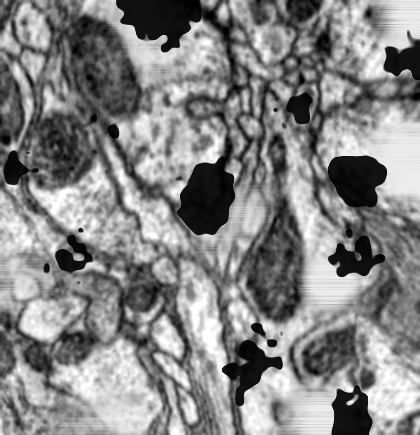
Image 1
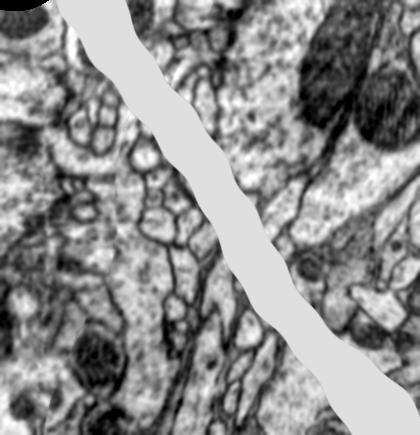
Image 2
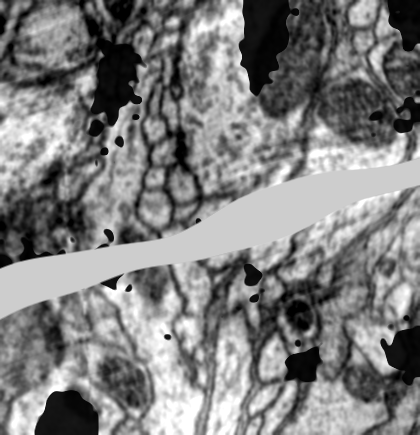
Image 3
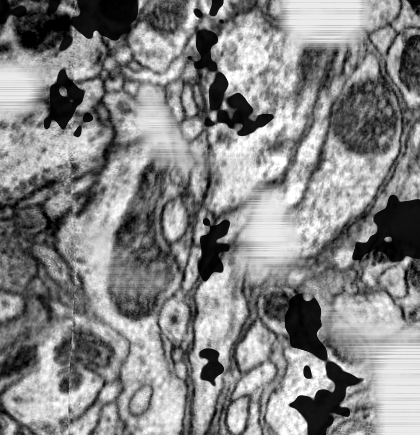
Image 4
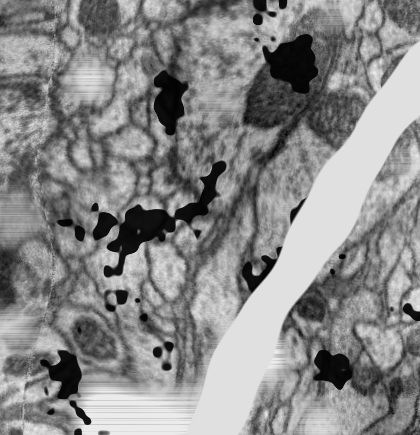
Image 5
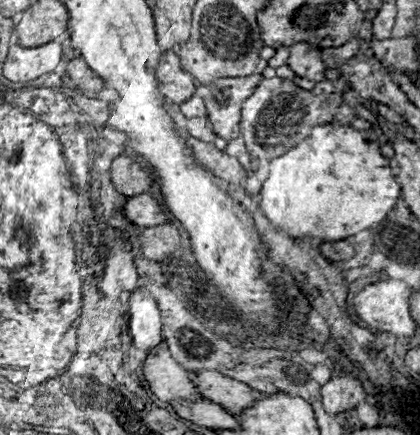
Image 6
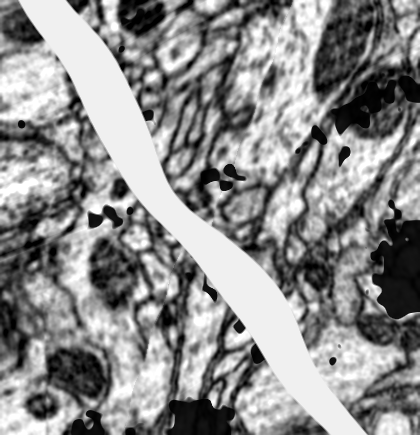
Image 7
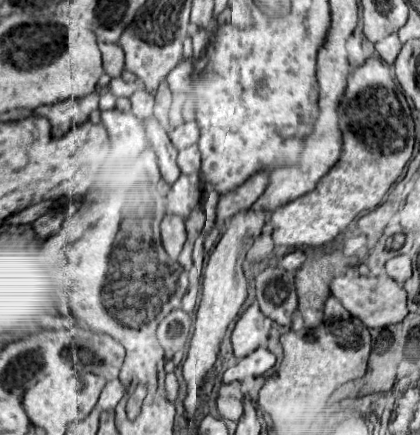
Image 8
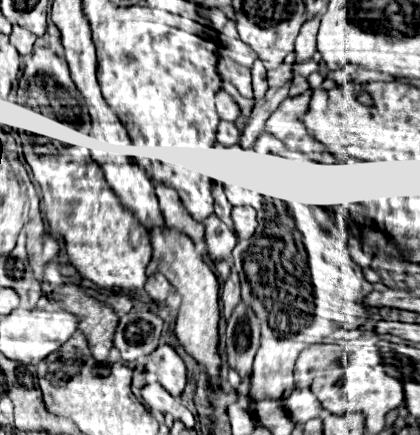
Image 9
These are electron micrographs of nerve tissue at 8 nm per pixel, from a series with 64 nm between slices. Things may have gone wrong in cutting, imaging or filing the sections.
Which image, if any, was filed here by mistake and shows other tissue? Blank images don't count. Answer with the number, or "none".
6

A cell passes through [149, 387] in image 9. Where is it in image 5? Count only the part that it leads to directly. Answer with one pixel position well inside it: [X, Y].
[287, 388]

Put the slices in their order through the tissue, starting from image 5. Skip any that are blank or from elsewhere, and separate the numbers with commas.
5, 2, 3, 7, 1, 4, 8, 9

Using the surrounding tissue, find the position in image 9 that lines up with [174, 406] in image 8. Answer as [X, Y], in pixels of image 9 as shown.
[232, 431]

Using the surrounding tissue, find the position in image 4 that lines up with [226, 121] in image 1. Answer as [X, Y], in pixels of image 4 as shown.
[207, 131]

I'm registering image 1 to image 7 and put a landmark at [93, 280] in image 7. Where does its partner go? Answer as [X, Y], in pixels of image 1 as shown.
[295, 275]

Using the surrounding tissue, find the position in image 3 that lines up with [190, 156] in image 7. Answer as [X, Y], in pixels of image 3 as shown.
[167, 120]

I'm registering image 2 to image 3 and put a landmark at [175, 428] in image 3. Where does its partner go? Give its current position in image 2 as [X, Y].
[142, 404]

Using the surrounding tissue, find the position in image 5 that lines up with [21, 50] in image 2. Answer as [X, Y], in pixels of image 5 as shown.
[29, 12]

